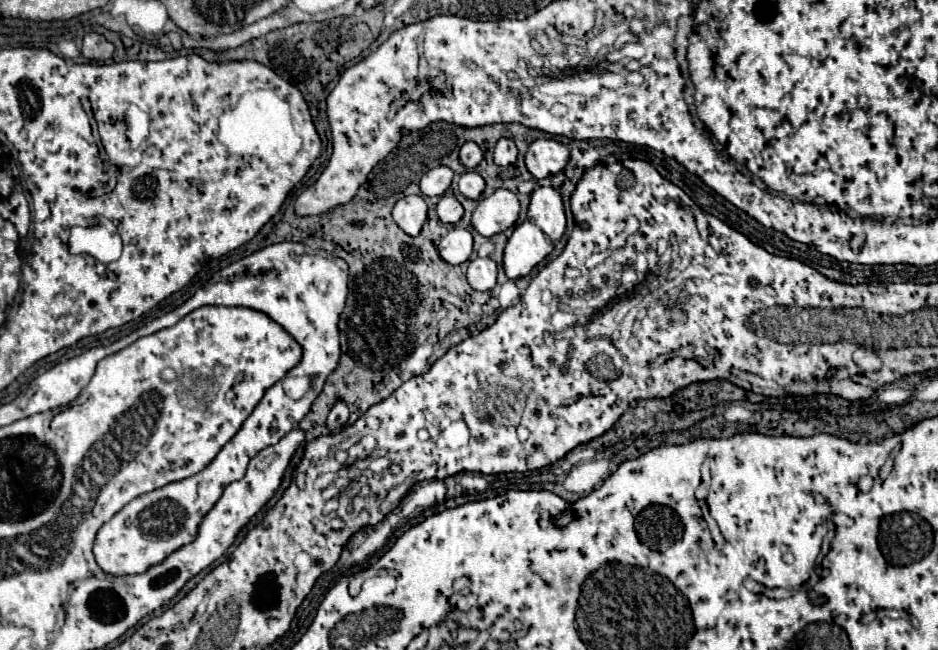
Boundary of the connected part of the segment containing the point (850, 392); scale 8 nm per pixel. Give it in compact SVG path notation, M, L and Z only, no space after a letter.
M842 380L842 382L834 382L832 384L832 392L844 396L846 400L860 400L860 398L868 398L872 392L864 392L864 386L852 380Z

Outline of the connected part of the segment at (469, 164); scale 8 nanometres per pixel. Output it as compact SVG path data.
M466 142L466 144L460 148L460 162L462 162L468 170L476 168L476 166L482 162L482 150L478 148L478 144Z

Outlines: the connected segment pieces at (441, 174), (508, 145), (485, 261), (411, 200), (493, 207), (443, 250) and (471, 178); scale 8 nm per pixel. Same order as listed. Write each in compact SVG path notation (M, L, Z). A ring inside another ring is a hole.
M438 166L432 168L430 172L426 172L420 180L420 190L424 196L444 196L446 190L450 188L454 172L446 166Z
M510 138L498 140L498 144L494 148L494 164L498 164L498 166L510 166L510 164L516 162L516 156L518 156L516 144Z
M474 258L468 266L468 282L474 290L492 290L496 286L496 262L492 258Z
M406 196L400 198L392 210L396 224L410 236L418 236L422 224L426 222L426 202L422 196Z
M498 188L492 196L482 198L472 214L472 226L480 236L494 236L514 226L520 214L520 202L514 192Z
M452 228L438 246L440 256L448 264L462 264L472 254L472 234L466 228Z
M464 172L460 176L460 182L458 182L458 188L460 188L460 194L464 198L470 198L470 200L476 200L482 192L484 192L484 178L478 174L478 172Z

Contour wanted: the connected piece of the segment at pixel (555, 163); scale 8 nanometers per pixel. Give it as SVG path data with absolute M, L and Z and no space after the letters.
M534 140L526 152L526 168L534 178L548 178L564 170L570 150L556 140Z

